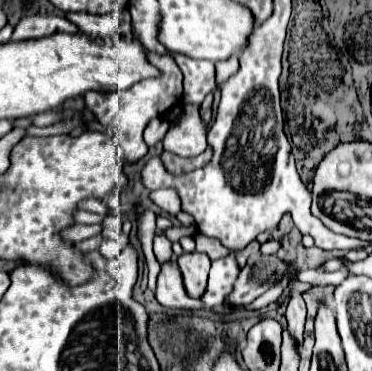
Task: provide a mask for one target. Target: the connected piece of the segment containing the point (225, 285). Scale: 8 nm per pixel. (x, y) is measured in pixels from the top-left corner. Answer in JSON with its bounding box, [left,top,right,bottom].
[200,255,238,309]

